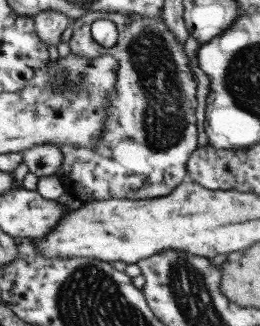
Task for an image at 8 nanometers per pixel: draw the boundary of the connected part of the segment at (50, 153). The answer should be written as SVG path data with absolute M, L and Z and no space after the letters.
M52 143L36 145L32 149L22 151L22 159L28 164L29 172L37 177L50 177L62 167L64 163L64 154L62 150Z

